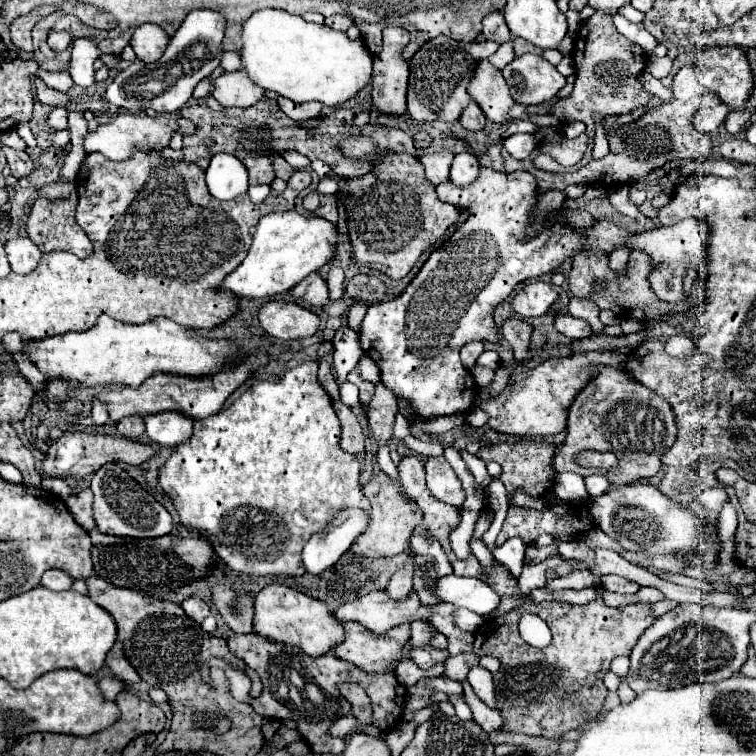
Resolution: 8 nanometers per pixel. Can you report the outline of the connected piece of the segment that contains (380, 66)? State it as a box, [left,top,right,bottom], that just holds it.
[373,26,409,114]

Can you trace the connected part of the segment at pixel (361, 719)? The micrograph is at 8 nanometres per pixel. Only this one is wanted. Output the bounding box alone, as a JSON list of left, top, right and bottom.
[339,684,373,736]

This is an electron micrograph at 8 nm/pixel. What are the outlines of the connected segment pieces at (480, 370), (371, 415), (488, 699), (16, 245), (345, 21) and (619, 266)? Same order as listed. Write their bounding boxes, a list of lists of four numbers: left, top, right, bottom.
[[471,366,495,386],[367,382,397,446],[467,666,499,710],[5,236,41,276],[325,14,353,30],[609,248,629,274]]

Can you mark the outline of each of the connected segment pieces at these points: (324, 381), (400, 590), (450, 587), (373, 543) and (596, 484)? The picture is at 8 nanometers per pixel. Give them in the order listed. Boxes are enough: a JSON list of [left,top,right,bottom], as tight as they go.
[[318,358,339,400],[385,559,414,600],[433,574,499,616],[351,460,423,556],[585,474,611,496]]

